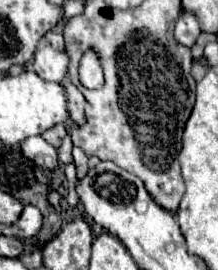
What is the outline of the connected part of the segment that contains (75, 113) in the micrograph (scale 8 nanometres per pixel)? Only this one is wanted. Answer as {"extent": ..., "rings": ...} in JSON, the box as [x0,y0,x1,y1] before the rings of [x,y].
{"extent":[63,78,85,122],"rings":[[[65,78],[63,88],[65,88],[65,94],[67,94],[71,120],[73,120],[73,122],[83,122],[83,106],[85,106],[83,94],[77,90],[77,86],[75,86],[73,82],[69,82],[69,78]]]}

